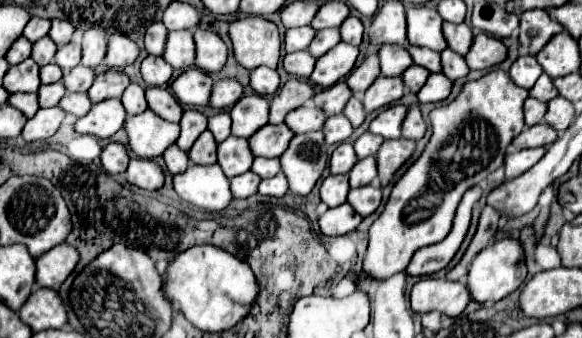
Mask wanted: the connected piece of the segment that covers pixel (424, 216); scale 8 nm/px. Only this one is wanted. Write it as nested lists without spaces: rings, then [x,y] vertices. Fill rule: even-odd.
[[[492,69],[476,81],[464,83],[460,95],[448,105],[430,111],[432,135],[422,155],[394,183],[388,203],[370,227],[370,243],[362,263],[362,275],[384,281],[406,269],[416,249],[442,241],[454,219],[454,211],[466,189],[478,185],[488,173],[504,163],[508,143],[524,129],[522,103],[528,91],[512,83],[502,69]],[[444,145],[452,145],[452,155],[444,155]]]

